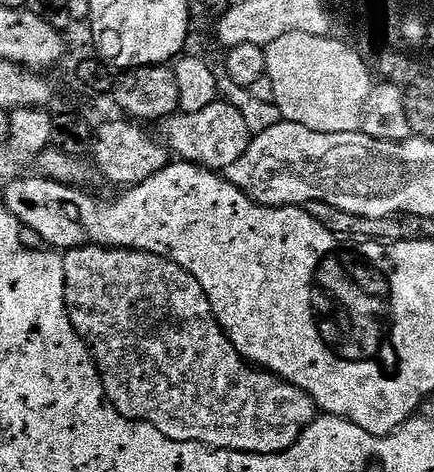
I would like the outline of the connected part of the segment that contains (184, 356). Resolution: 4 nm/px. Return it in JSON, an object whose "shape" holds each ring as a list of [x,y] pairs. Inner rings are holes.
{"shape":[[[82,245],[66,250],[63,258],[65,300],[69,306],[69,316],[73,327],[82,336],[87,337],[93,359],[97,362],[97,372],[101,374],[101,380],[105,386],[105,395],[113,404],[113,408],[121,415],[155,425],[159,433],[175,441],[203,443],[207,447],[216,447],[219,451],[246,451],[256,455],[278,455],[280,451],[287,450],[291,445],[295,445],[295,441],[299,441],[301,434],[312,425],[314,419],[318,418],[319,408],[306,391],[274,375],[272,371],[250,365],[237,352],[233,347],[233,340],[225,335],[221,322],[213,316],[213,306],[207,293],[203,293],[199,281],[195,281],[195,277],[191,277],[191,273],[178,265],[175,260],[156,255],[151,251],[134,251],[132,247],[102,247],[100,245]]]}

